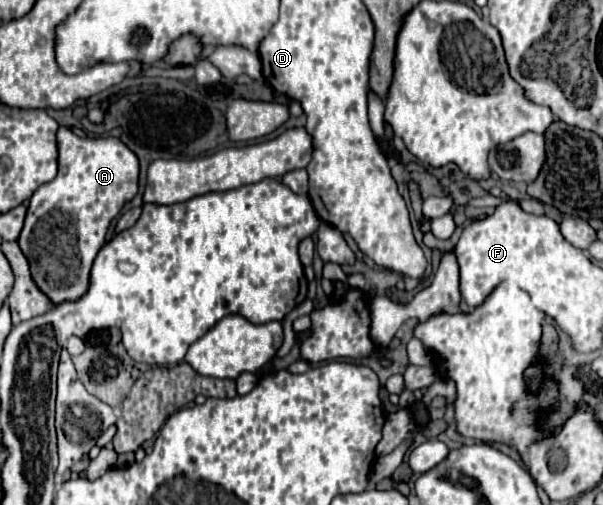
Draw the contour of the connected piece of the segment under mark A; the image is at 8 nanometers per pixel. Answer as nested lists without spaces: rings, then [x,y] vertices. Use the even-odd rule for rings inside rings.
[[[60,128],[58,130],[58,174],[52,182],[46,182],[42,184],[30,198],[30,204],[28,204],[28,212],[26,212],[26,222],[22,226],[22,232],[18,236],[18,246],[22,250],[22,254],[28,258],[30,262],[30,274],[34,278],[34,284],[48,296],[48,300],[54,304],[54,306],[60,306],[62,302],[76,302],[78,298],[82,298],[82,294],[86,294],[88,286],[90,286],[90,270],[92,270],[92,264],[94,264],[94,258],[98,254],[98,250],[102,248],[102,244],[106,242],[106,232],[110,230],[110,224],[112,220],[122,212],[124,204],[130,202],[138,192],[138,158],[136,154],[126,146],[122,144],[118,138],[78,138],[74,132],[70,132],[68,128]]]

